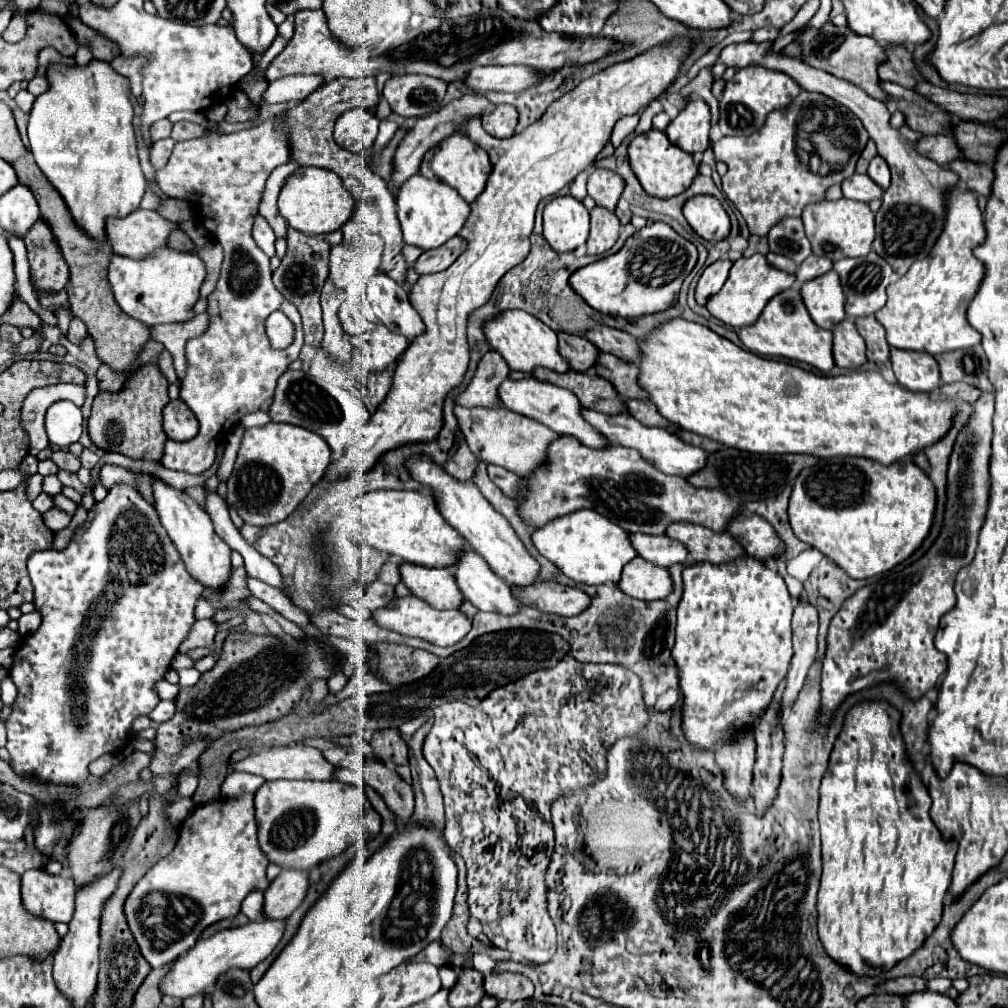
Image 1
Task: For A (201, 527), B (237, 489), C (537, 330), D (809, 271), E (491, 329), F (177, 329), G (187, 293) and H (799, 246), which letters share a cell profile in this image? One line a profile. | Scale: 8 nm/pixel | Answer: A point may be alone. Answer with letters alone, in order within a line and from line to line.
A
B
C E
D
F
G
H

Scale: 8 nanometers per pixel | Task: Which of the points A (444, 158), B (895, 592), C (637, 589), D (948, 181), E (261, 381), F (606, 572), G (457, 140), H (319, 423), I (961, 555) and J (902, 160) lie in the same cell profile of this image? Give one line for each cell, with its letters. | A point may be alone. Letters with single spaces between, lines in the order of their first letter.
A G
B I
C
D J
E
F
H

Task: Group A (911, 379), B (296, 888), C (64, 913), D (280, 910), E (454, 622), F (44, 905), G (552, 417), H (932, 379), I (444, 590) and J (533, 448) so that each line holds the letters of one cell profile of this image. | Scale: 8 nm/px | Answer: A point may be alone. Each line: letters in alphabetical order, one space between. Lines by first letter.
A H
B D
C F
E
G
I
J

